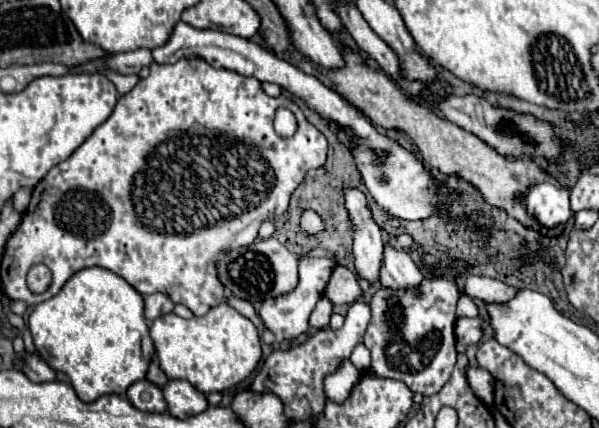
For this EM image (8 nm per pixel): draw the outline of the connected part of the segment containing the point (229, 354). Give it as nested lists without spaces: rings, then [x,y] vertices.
[[[226,303],[192,319],[182,319],[174,313],[162,315],[152,321],[150,337],[154,341],[160,369],[168,379],[186,379],[204,395],[238,385],[258,367],[262,357],[260,337],[254,323]]]

